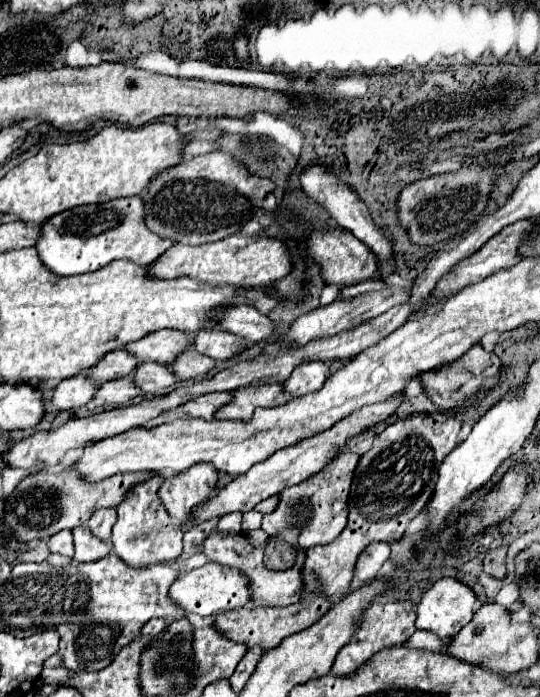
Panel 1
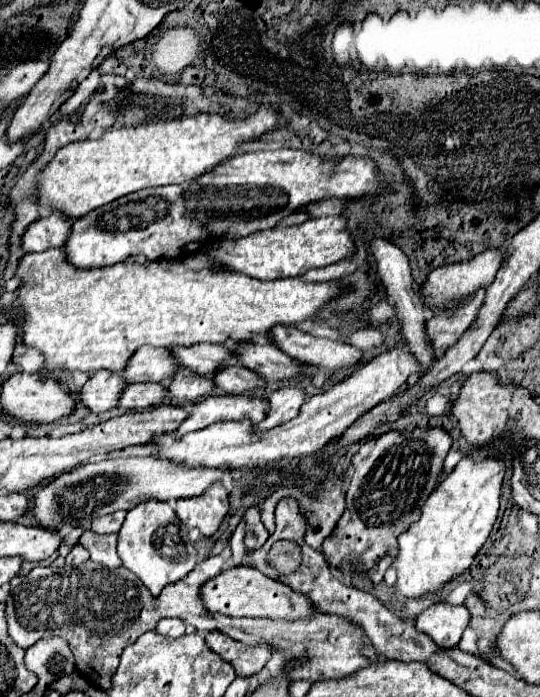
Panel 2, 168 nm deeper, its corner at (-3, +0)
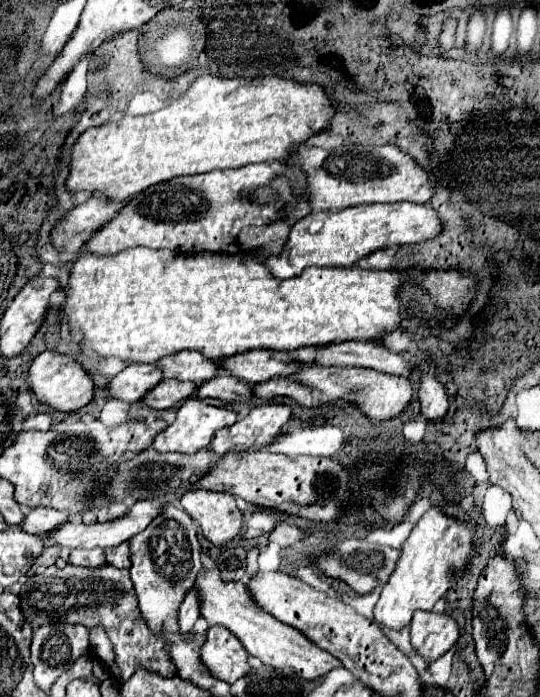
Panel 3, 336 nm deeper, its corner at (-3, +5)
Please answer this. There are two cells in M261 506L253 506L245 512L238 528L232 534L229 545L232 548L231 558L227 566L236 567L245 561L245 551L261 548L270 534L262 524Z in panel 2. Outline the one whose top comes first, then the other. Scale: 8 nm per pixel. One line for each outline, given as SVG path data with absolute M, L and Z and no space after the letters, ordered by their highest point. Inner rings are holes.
M253 506L248 508L245 512L246 520L246 536L244 536L245 541L245 551L256 550L261 548L265 544L266 540L269 538L270 534L266 530L265 526L262 524L262 514L261 506Z
M242 518L236 528L235 532L232 534L232 538L229 541L229 545L232 548L231 558L227 562L227 566L236 567L242 565L245 561L245 541L244 536L246 536L246 520Z

